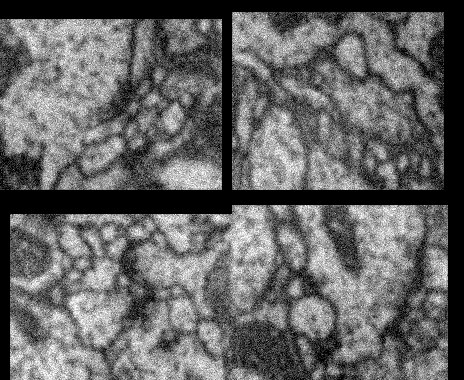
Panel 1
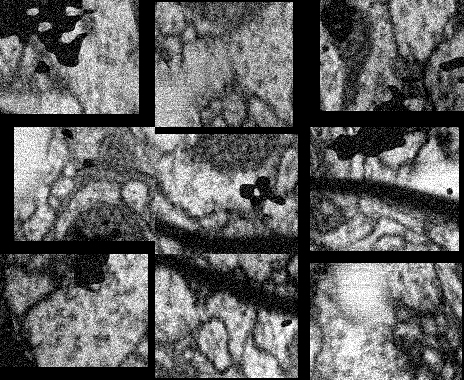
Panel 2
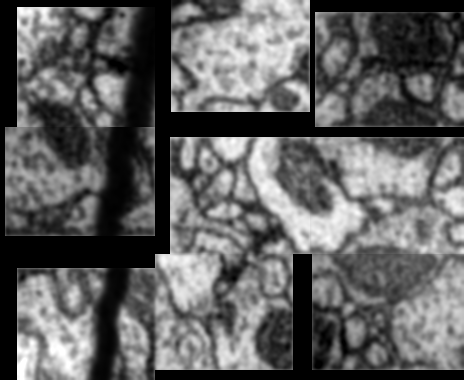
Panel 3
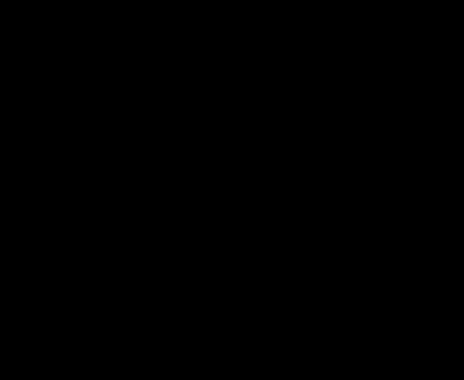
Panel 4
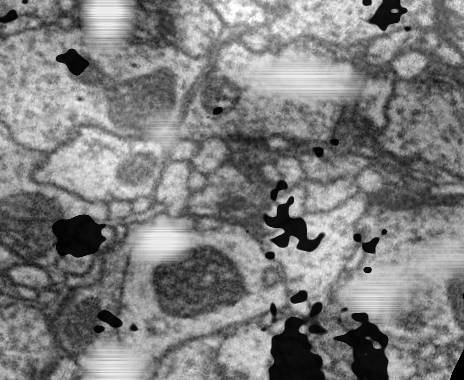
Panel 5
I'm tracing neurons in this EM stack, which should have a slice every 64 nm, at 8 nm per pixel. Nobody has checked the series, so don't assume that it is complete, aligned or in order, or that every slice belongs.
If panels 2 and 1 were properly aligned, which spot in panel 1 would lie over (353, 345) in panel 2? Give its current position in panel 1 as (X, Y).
(332, 171)

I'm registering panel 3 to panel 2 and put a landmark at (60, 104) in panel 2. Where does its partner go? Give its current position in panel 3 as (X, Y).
(118, 81)

